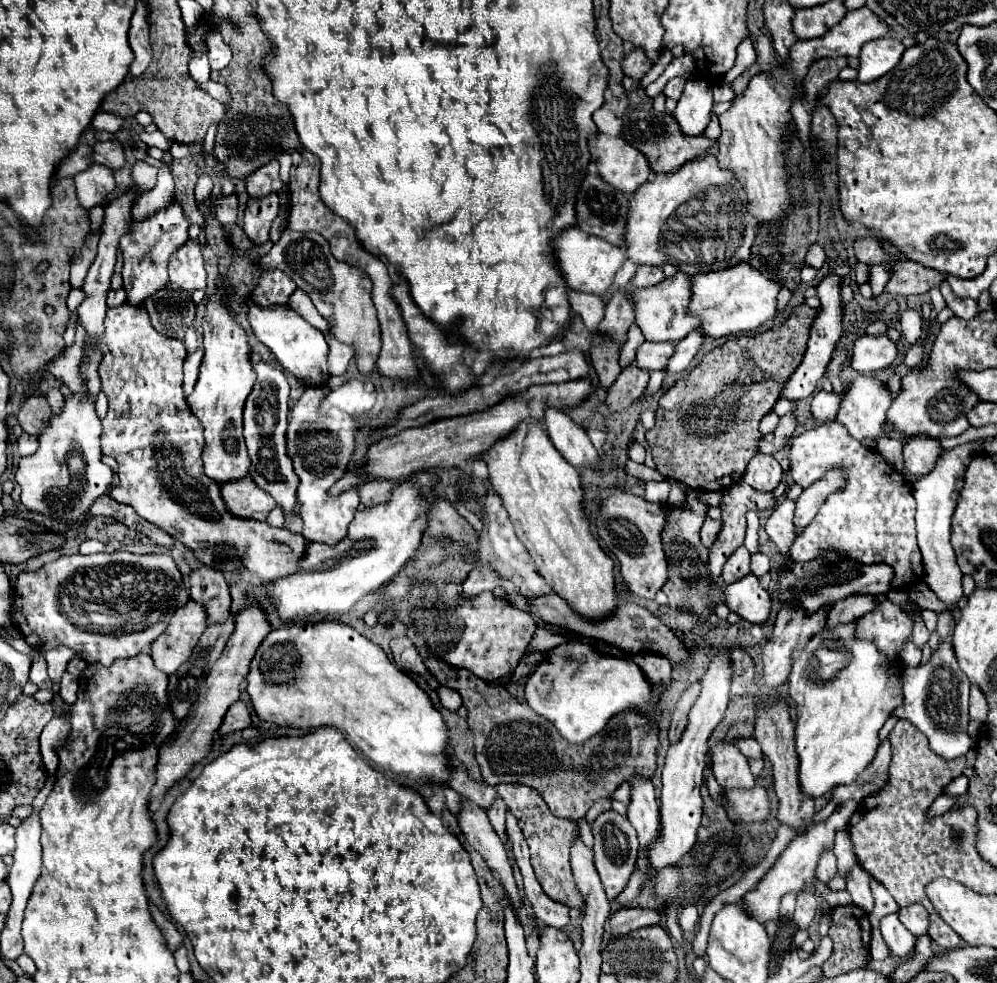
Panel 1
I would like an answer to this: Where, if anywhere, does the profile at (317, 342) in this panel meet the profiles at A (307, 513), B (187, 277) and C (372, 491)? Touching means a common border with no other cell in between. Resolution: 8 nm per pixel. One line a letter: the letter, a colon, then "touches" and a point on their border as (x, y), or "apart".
A: touches (316, 386)
B: apart
C: apart

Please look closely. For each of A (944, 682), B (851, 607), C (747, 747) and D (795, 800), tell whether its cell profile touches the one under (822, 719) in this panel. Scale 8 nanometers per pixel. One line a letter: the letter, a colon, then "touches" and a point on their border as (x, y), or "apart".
A: touches (903, 696)
B: touches (840, 623)
C: apart
D: touches (798, 766)

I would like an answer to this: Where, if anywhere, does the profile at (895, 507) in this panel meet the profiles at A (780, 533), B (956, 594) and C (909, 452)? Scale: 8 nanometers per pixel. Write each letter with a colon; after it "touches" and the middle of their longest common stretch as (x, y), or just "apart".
A: touches (790, 547)
B: touches (915, 531)
C: touches (906, 478)

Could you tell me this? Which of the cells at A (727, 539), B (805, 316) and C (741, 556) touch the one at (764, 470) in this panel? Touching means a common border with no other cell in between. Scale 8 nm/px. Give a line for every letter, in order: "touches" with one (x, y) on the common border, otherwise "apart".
A: touches (754, 488)
B: touches (746, 465)
C: apart

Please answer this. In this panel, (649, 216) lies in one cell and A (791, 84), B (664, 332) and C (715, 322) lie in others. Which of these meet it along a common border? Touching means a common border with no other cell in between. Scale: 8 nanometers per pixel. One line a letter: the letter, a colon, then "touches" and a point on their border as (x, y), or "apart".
A: touches (740, 187)
B: touches (683, 273)
C: touches (719, 269)

